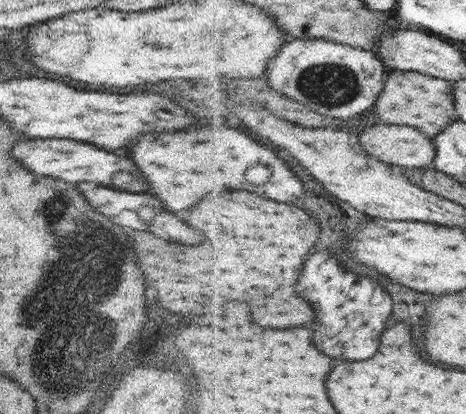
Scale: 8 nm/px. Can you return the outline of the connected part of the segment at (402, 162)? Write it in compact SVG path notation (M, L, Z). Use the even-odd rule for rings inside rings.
M381 123L370 125L359 136L362 146L371 154L391 165L407 167L409 170L434 166L438 156L435 139L408 125Z

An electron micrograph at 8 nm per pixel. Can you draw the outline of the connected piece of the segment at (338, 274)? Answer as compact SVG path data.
M318 252L306 262L302 280L298 280L296 286L298 294L302 294L302 298L318 312L314 342L324 354L336 360L338 356L340 360L368 360L376 356L382 344L382 334L394 310L392 294L382 284L372 278L368 282L367 275L351 272L338 260L338 256L330 252Z

